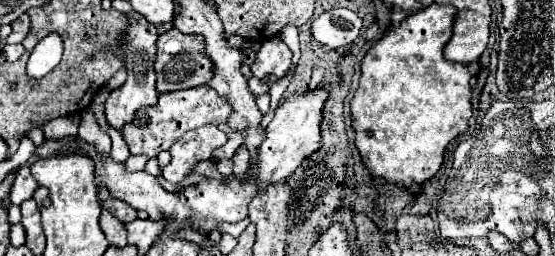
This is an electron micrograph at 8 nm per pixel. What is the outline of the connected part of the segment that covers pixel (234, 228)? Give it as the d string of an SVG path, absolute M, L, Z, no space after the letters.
M246 217L243 220L240 220L240 222L236 223L224 223L220 225L220 232L221 233L227 233L232 235L235 238L238 238L240 234L242 233L242 230L246 228L246 224L249 224L249 218Z

